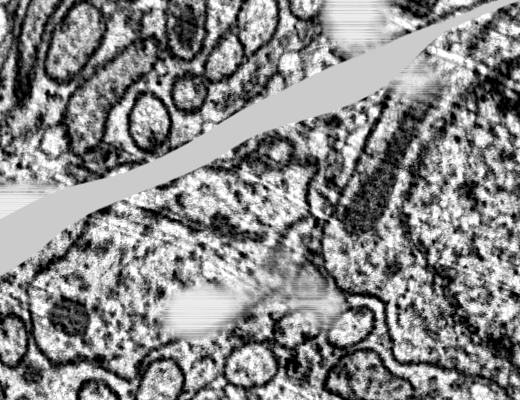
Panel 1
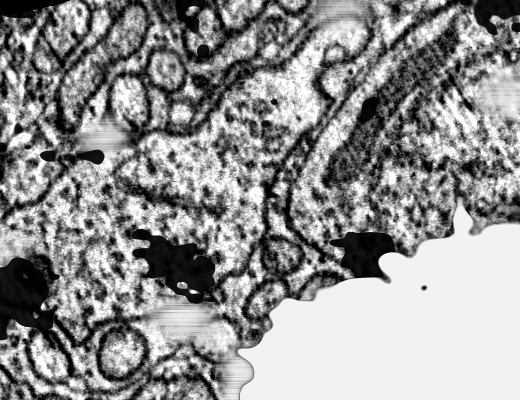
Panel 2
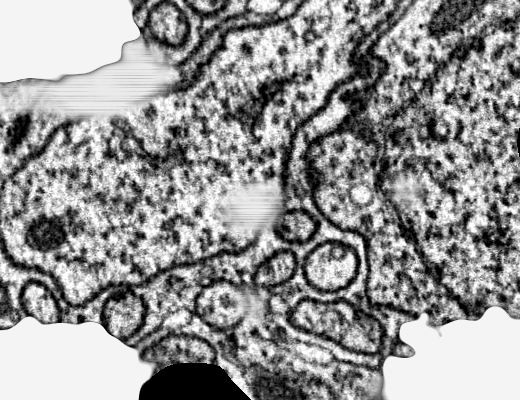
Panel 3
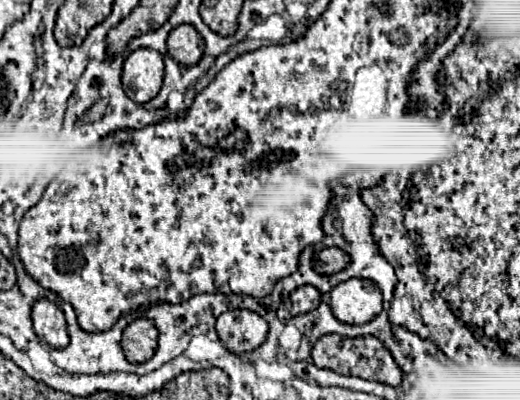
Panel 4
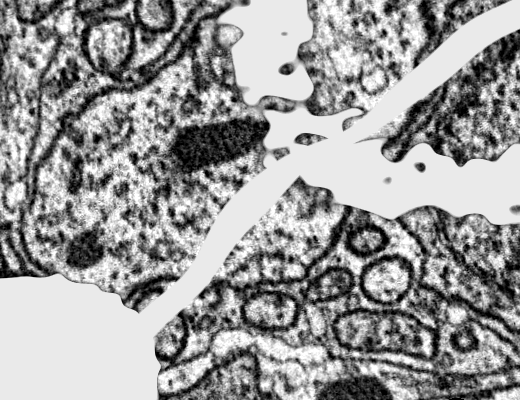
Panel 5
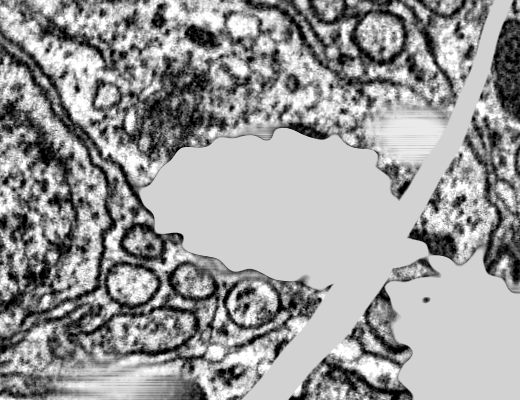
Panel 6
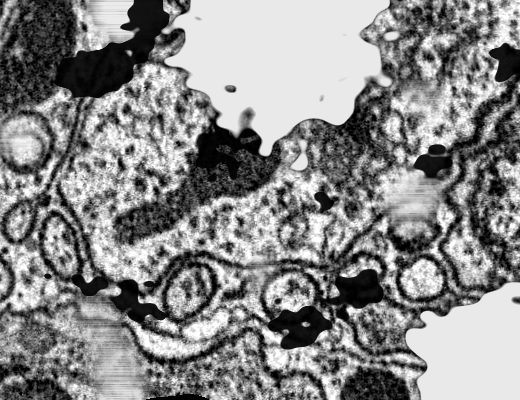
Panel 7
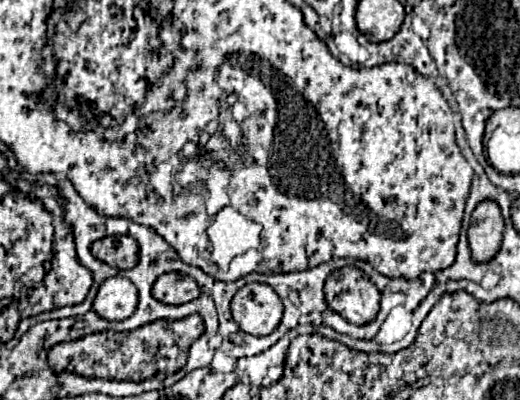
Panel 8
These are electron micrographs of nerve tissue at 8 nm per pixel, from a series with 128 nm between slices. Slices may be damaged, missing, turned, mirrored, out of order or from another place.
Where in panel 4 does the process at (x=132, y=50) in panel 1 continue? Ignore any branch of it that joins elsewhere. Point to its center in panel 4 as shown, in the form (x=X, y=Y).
(x=158, y=6)

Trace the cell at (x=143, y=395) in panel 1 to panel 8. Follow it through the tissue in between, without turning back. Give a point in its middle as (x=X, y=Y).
(x=349, y=293)

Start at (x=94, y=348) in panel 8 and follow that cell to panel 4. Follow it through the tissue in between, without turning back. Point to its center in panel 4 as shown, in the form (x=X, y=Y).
(x=368, y=357)

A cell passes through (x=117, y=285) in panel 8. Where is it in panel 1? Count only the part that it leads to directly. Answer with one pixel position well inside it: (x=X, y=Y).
(x=353, y=326)

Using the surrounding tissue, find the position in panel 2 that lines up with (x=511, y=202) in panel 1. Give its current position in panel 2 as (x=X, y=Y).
(x=481, y=182)

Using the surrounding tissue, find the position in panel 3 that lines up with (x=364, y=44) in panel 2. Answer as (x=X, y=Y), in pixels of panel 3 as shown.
(x=373, y=15)

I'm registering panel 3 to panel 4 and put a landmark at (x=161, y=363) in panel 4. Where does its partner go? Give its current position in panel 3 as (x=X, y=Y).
(x=142, y=331)

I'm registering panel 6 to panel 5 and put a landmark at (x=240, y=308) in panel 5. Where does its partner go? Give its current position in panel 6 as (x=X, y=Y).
(x=280, y=296)

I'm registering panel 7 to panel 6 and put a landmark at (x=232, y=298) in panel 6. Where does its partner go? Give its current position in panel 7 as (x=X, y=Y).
(x=313, y=290)

